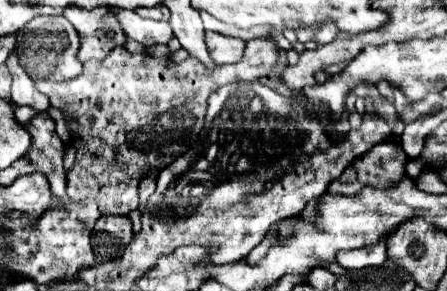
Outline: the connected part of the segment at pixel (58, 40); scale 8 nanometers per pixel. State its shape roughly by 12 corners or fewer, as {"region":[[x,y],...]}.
{"region":[[35,17],[17,35],[31,79],[71,79],[79,35],[65,17]]}

